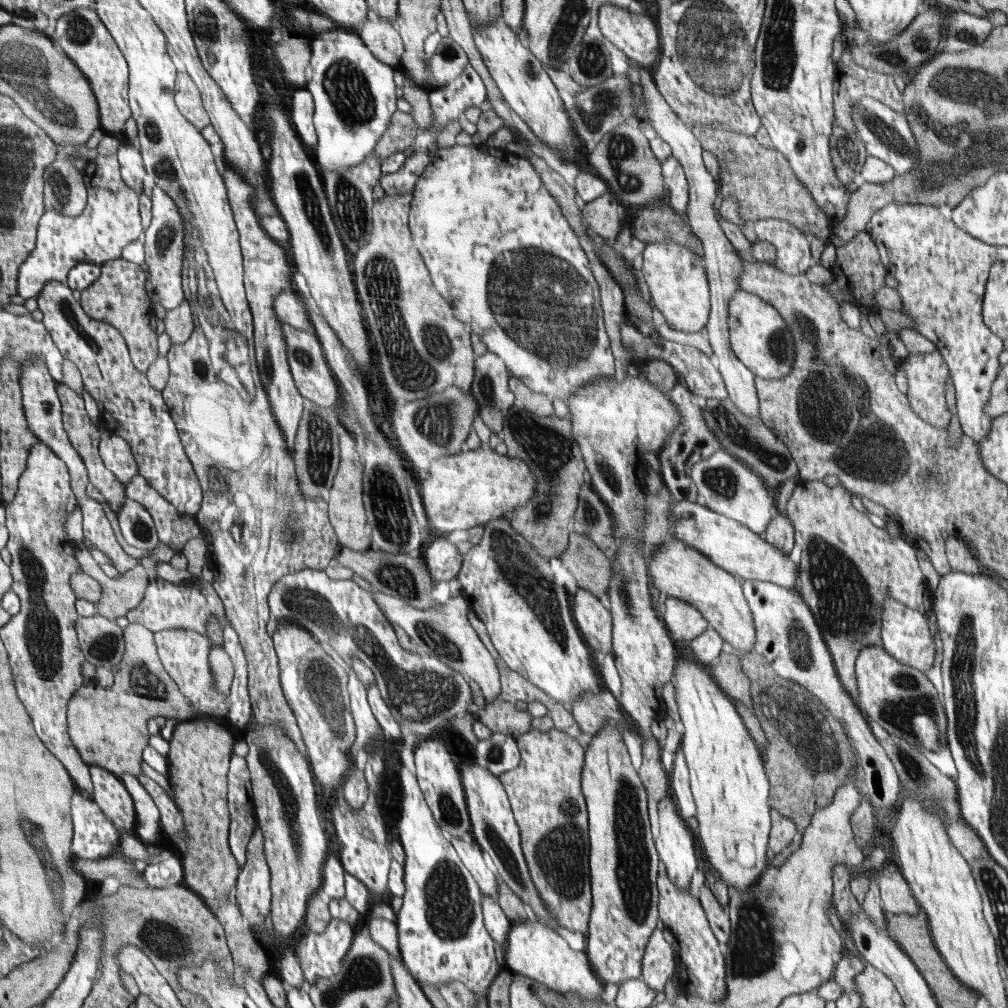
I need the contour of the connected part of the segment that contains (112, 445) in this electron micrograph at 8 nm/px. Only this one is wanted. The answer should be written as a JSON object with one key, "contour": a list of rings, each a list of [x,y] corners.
{"contour":[[[103,433],[99,442],[103,464],[126,486],[138,475],[138,464],[125,438]]]}

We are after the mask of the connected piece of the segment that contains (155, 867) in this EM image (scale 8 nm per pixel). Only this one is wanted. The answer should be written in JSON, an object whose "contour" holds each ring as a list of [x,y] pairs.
{"contour":[[[176,856],[160,859],[158,863],[143,867],[142,883],[152,888],[176,887],[184,882],[181,859]]]}

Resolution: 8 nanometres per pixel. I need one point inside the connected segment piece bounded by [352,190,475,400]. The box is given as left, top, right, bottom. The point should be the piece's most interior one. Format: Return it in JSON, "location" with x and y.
{"location":[426,353]}

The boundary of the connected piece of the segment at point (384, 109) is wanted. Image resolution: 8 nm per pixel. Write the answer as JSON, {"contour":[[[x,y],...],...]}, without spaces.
{"contour":[[[341,26],[322,34],[310,36],[311,62],[307,83],[304,88],[314,101],[313,123],[318,142],[313,146],[314,156],[321,171],[342,170],[360,164],[377,145],[380,137],[388,130],[396,112],[396,84],[392,66],[384,64],[364,45],[364,40]]]}

